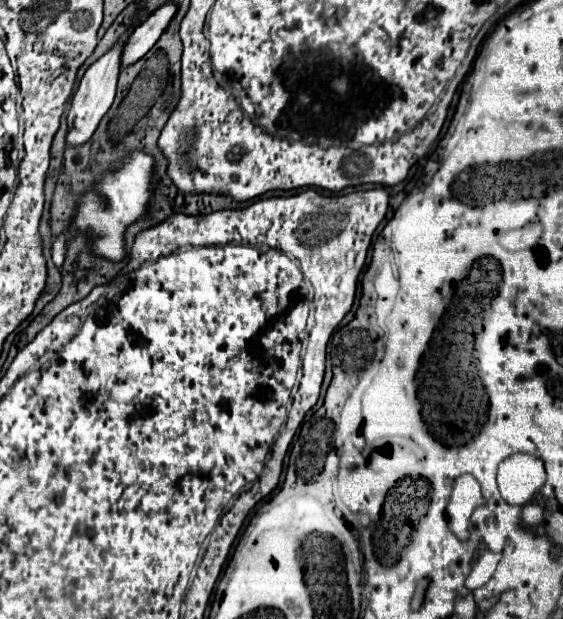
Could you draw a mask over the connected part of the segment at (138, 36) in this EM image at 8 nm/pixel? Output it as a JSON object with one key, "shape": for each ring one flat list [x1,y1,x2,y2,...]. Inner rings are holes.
{"shape":[[165,3,159,9,155,9,131,35,129,43,125,45,123,51,123,65,131,65,135,61,139,61,155,43,157,37,161,37,161,33,167,29,169,21,173,19,173,15,177,13,177,3]]}

